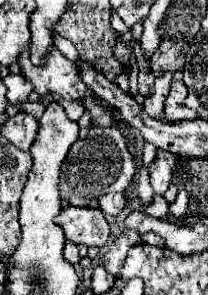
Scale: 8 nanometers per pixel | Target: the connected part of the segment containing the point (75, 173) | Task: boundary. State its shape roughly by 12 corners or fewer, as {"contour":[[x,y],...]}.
{"contour":[[90,128],[60,172],[72,206],[124,192],[136,164],[118,128]]}

